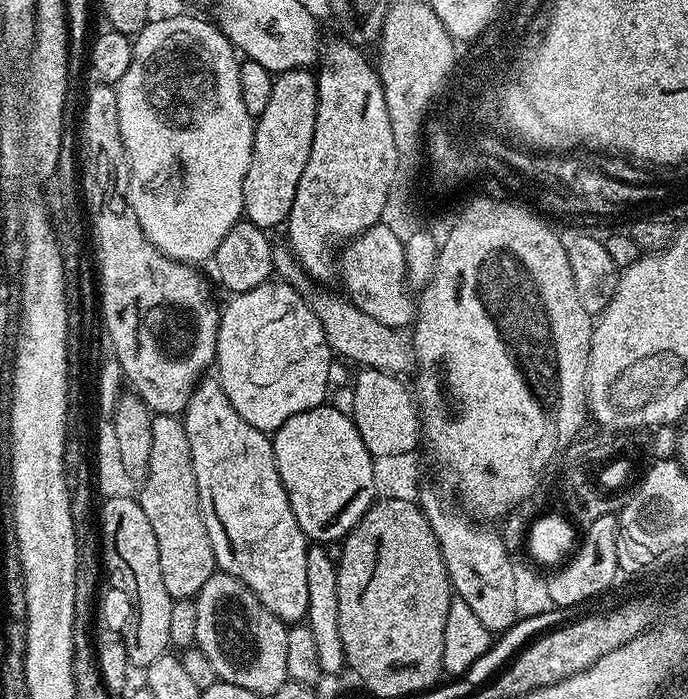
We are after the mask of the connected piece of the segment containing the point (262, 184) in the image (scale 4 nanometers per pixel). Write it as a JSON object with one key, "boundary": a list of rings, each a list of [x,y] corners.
{"boundary":[[[302,68],[279,73],[272,82],[270,102],[255,121],[256,137],[250,170],[246,170],[246,178],[242,182],[244,216],[254,226],[273,230],[287,221],[294,206],[298,178],[302,178],[302,170],[306,170],[306,158],[310,158],[315,121],[315,75]]]}

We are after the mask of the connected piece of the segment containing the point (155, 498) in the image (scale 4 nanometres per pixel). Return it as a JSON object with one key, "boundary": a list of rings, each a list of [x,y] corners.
{"boundary":[[[153,415],[150,426],[150,466],[139,485],[138,499],[146,519],[154,530],[154,538],[158,538],[158,562],[162,570],[162,583],[166,586],[166,594],[170,594],[173,600],[195,598],[202,590],[202,586],[206,586],[212,573],[217,571],[217,566],[214,550],[210,546],[210,534],[206,534],[206,522],[202,518],[202,510],[198,502],[198,482],[194,482],[190,438],[186,434],[186,426],[180,416]]]}

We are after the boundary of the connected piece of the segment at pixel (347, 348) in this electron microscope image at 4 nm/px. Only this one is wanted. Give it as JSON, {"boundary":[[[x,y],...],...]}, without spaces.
{"boundary":[[[316,292],[310,296],[310,305],[324,327],[326,342],[332,352],[337,357],[345,356],[364,368],[377,368],[378,371],[393,374],[411,373],[414,368],[411,339],[403,331],[382,326],[382,322],[370,318],[370,314],[356,307],[351,299],[340,296],[334,296],[330,292]]]}

